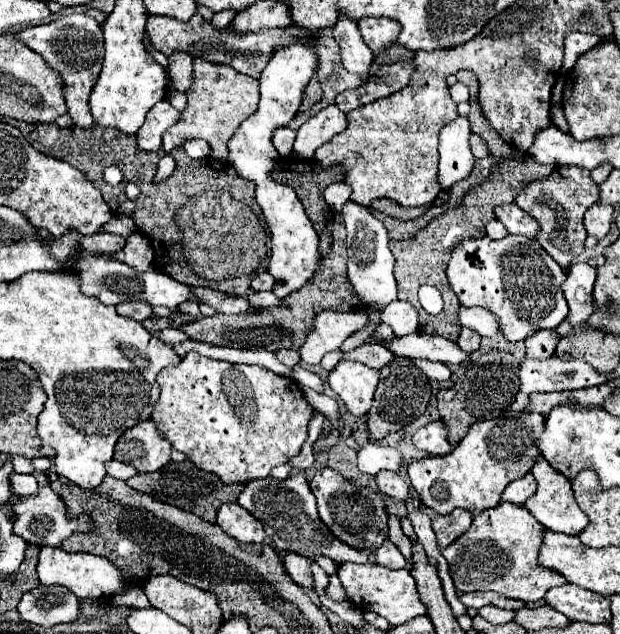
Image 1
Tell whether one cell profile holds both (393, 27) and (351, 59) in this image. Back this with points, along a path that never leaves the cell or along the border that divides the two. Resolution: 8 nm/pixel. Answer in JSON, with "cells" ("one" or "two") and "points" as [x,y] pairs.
{"cells":"two","points":[[356,17],[357,26],[360,30],[362,39],[364,39],[364,43],[366,43],[366,45],[370,47],[372,53],[377,58]]}

